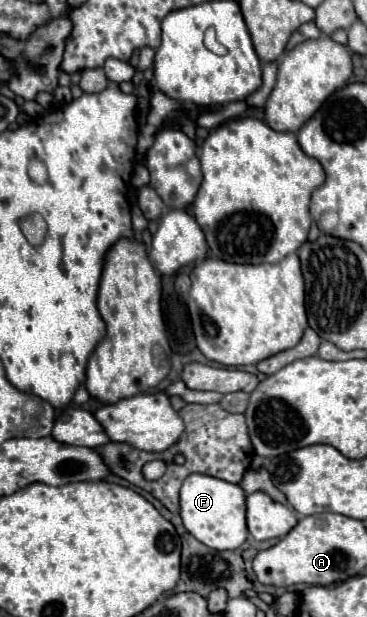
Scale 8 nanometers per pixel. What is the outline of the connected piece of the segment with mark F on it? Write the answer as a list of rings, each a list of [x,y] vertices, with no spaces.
[[[190,474],[180,488],[180,518],[184,528],[212,550],[236,550],[248,536],[244,490],[206,474]]]

